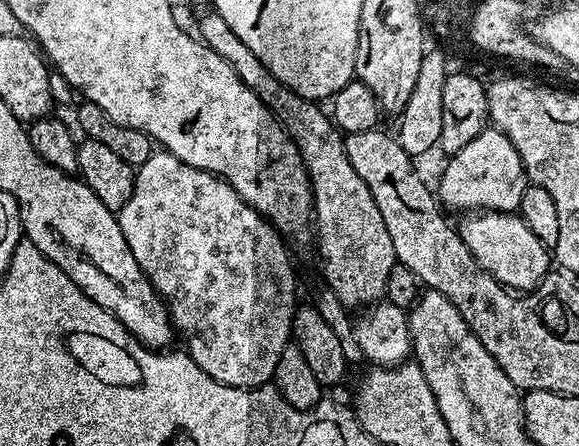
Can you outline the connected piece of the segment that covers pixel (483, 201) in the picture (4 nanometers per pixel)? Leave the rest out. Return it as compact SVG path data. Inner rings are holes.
M487 126L476 141L468 141L460 153L449 156L445 162L446 168L436 186L436 195L447 208L463 207L466 213L517 212L520 197L524 197L528 185L526 170L520 161L520 153L516 153L516 145L512 145L512 141L508 141L505 133L497 127Z

